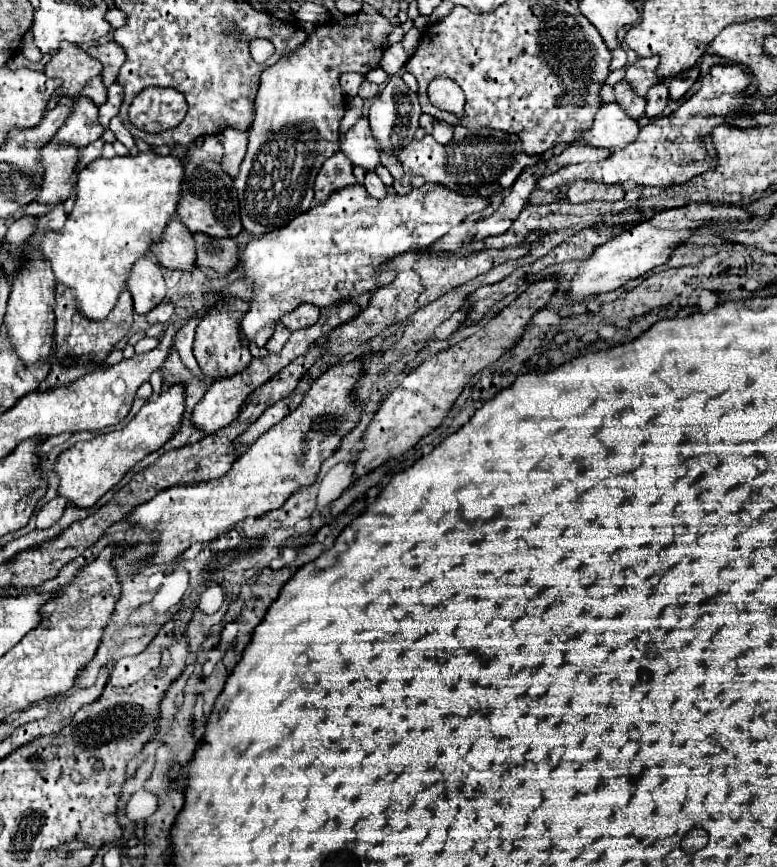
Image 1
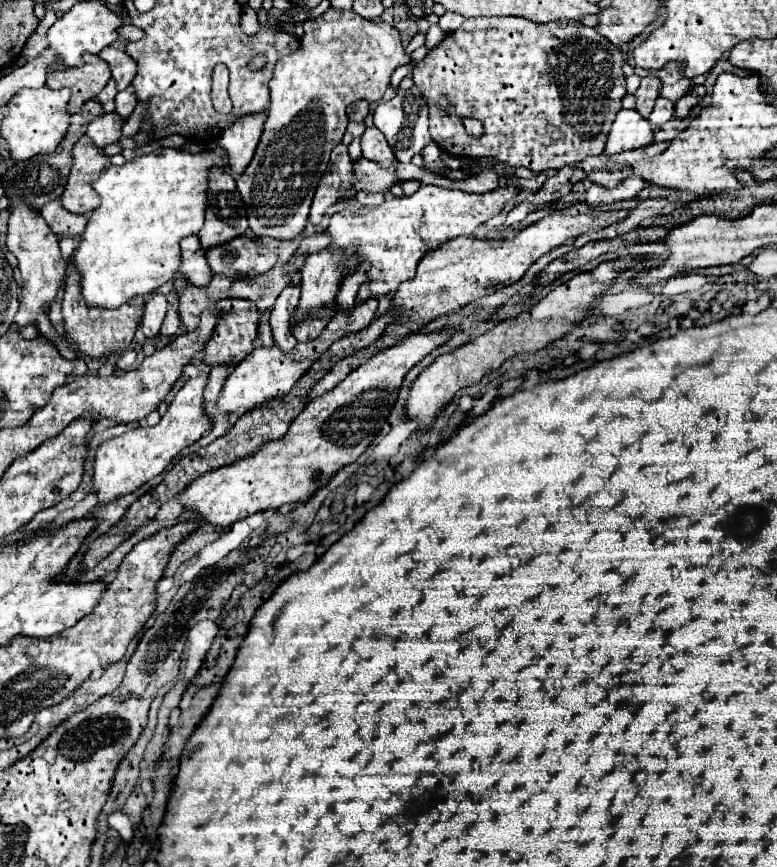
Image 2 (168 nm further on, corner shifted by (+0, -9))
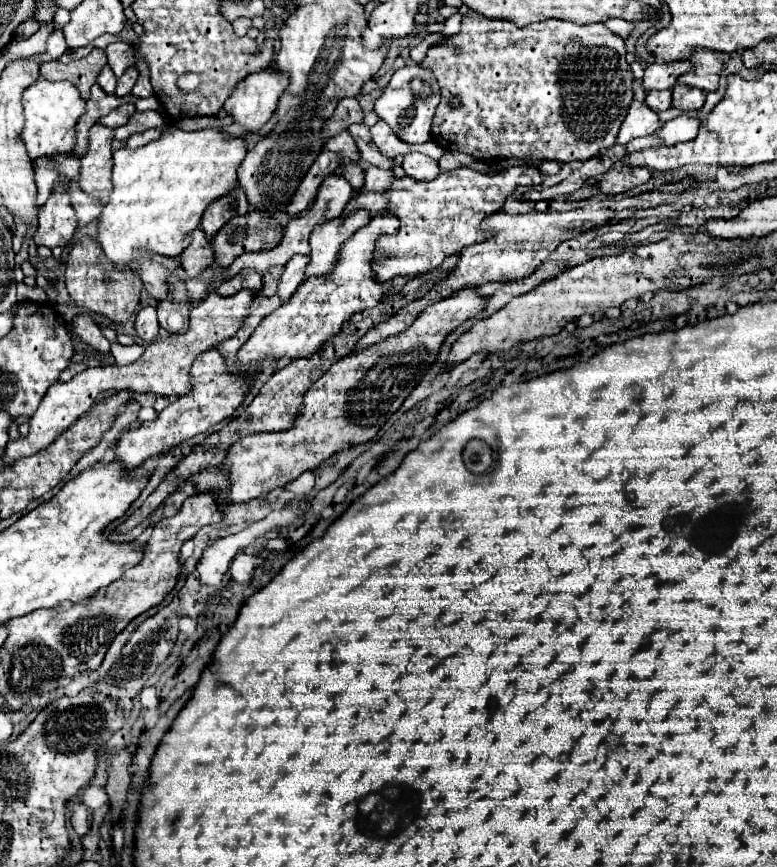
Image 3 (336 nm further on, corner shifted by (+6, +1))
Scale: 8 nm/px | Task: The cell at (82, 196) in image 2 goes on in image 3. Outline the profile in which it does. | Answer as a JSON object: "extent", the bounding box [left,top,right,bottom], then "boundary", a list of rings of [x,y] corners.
{"extent":[80,125,114,199],"boundary":[[[94,125],[90,133],[90,149],[80,159],[80,187],[84,193],[108,199],[112,193],[112,141],[114,131],[104,125]]]}

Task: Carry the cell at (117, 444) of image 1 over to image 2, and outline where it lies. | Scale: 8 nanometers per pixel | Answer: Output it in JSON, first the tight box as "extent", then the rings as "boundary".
{"extent":[92,375,212,505],"boundary":[[[198,375],[194,379],[188,379],[184,387],[176,393],[174,401],[168,405],[166,413],[162,415],[160,423],[150,427],[136,427],[128,433],[104,441],[96,449],[94,459],[94,473],[92,473],[92,489],[98,495],[98,503],[106,505],[122,495],[128,495],[136,491],[140,485],[150,481],[152,477],[160,475],[164,467],[188,445],[198,441],[204,433],[210,431],[212,421],[204,415],[202,409],[202,389],[206,385],[206,375]]]}

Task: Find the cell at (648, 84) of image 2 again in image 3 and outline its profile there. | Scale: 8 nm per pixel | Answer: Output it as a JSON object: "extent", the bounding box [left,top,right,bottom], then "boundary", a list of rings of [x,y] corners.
{"extent":[644,61,694,89],"boundary":[[[674,61],[674,63],[652,63],[644,71],[644,87],[652,89],[672,89],[680,75],[690,73],[694,67],[690,61]]]}

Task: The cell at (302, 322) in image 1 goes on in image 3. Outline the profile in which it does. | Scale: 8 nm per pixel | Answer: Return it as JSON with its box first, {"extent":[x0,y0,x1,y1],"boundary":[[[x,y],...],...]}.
{"extent":[306,209,370,277],"boundary":[[[358,209],[350,215],[336,217],[334,221],[326,221],[322,225],[316,225],[316,229],[310,235],[310,265],[306,269],[306,277],[310,275],[324,275],[328,273],[336,261],[338,261],[338,251],[342,243],[352,237],[354,231],[370,223],[370,213],[366,209]]]}

